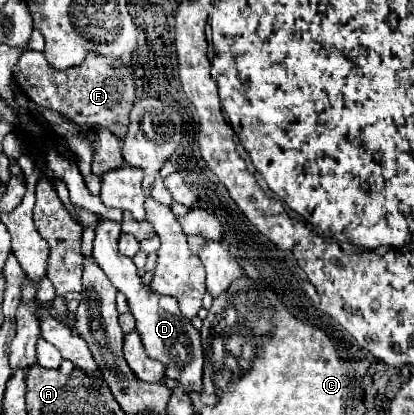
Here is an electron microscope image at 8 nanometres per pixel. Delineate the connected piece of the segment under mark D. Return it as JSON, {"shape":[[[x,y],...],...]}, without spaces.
{"shape":[[[100,217],[100,221],[94,227],[94,233],[96,233],[94,261],[100,265],[100,269],[106,273],[106,277],[112,281],[112,285],[128,297],[128,307],[136,319],[136,331],[142,337],[146,353],[164,365],[164,375],[168,379],[176,379],[186,391],[200,391],[202,389],[202,363],[204,363],[200,333],[192,327],[192,323],[188,323],[188,319],[182,317],[174,297],[154,295],[146,285],[140,283],[136,265],[132,263],[132,259],[124,257],[118,251],[120,223]]]}

